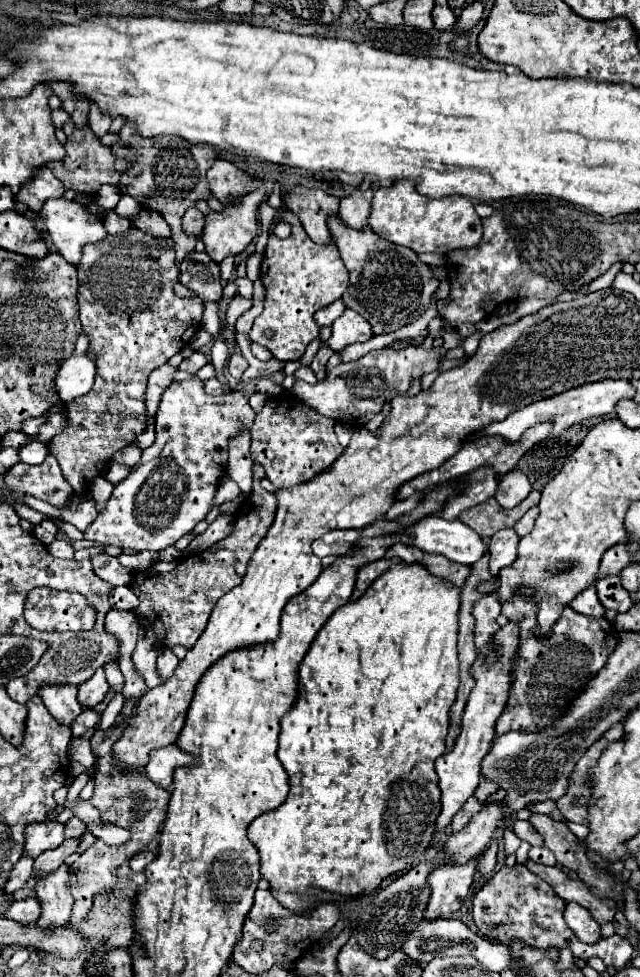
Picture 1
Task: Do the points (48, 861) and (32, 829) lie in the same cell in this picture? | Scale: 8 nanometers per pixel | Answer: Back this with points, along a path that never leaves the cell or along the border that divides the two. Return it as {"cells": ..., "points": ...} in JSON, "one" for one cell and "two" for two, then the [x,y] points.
{"cells":"two","points":[[34,859],[37,858],[37,856],[40,856],[43,852],[59,848],[59,846],[61,846],[61,844],[66,840]]}

